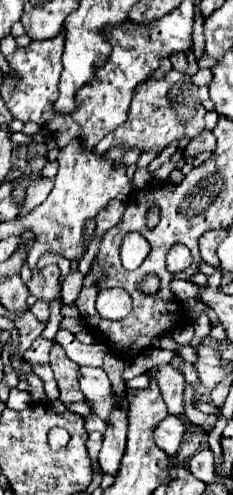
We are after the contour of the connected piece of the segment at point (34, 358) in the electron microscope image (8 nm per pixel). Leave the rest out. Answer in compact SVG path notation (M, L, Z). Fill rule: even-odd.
M38 336L34 340L34 344L24 352L24 360L28 360L30 364L50 364L50 348L52 348L52 342Z

